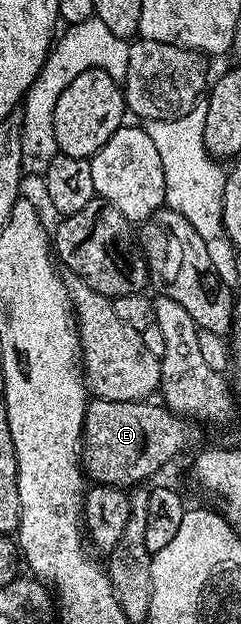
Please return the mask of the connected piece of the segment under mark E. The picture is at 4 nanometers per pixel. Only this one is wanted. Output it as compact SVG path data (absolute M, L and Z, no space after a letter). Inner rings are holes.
M102 397L90 400L86 404L83 468L90 482L99 485L113 485L123 490L140 486L148 477L155 476L168 461L175 460L188 445L196 443L198 429L196 424L190 423L182 414L172 413L165 408L164 404L149 404L153 403L148 400L108 401Z

